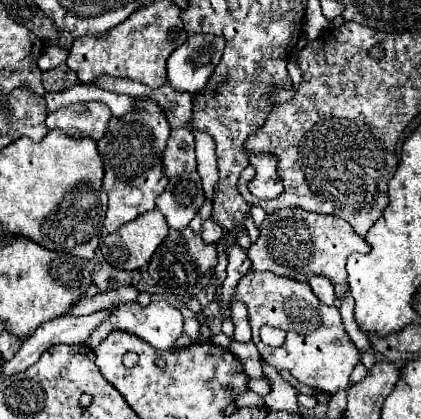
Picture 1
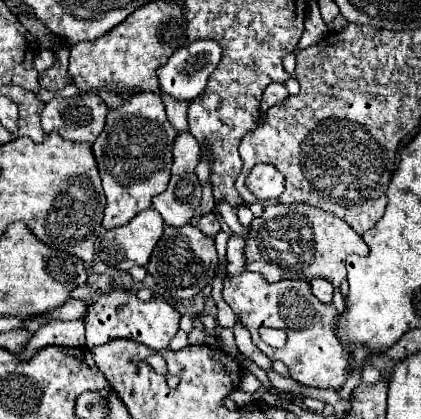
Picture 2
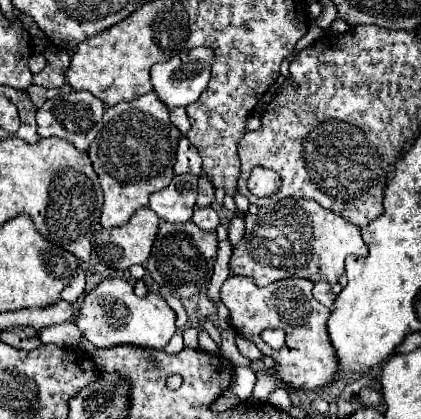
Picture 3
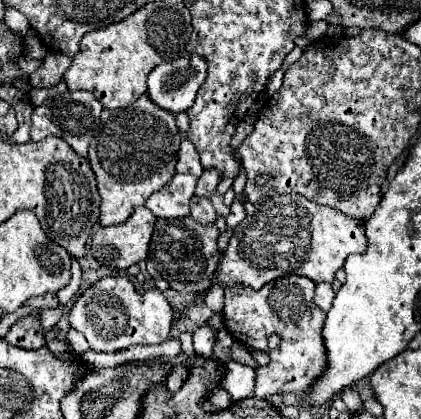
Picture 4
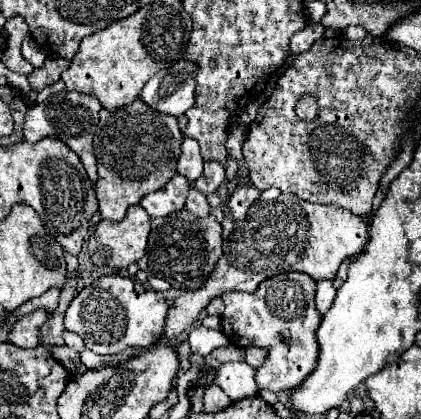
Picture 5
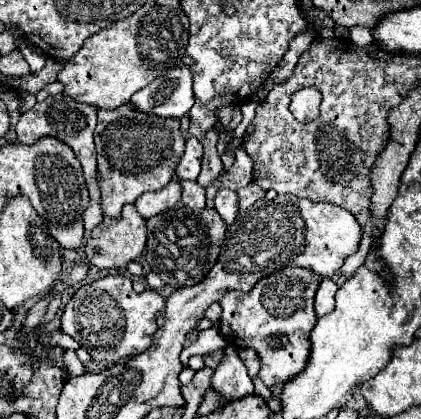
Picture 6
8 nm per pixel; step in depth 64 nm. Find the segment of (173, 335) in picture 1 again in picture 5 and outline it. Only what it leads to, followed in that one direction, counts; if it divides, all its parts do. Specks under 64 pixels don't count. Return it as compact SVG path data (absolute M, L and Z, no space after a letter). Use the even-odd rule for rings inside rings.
M104 276L86 286L66 310L64 326L80 334L94 354L116 354L126 346L154 346L164 332L168 302L156 290L136 294L134 282L124 276Z

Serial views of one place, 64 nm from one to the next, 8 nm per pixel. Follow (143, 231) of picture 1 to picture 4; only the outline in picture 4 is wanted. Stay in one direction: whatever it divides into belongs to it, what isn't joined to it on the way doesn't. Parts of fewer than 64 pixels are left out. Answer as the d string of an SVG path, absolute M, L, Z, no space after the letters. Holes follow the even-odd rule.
M138 206L124 224L100 228L100 232L110 232L110 236L114 236L114 248L124 248L124 270L146 260L154 224L156 216L148 212L146 206Z

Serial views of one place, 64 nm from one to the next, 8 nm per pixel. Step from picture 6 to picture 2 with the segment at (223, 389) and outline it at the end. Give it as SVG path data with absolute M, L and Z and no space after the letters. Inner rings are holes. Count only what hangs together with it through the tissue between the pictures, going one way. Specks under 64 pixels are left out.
M246 372L246 374L242 376L240 388L242 388L244 392L256 392L260 386L262 386L262 384L260 384L260 380L258 380L258 378L256 378L252 372Z

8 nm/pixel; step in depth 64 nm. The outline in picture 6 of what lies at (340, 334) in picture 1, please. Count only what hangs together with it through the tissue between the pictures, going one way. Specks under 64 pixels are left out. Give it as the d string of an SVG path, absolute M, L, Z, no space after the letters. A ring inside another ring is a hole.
M284 268L262 278L252 292L244 294L240 290L228 290L222 300L220 334L234 348L254 348L262 360L258 378L268 386L284 386L288 380L296 378L308 364L310 358L310 332L318 322L314 312L314 294L320 284L320 276L308 272L306 268ZM270 336L276 336L280 346L270 346Z

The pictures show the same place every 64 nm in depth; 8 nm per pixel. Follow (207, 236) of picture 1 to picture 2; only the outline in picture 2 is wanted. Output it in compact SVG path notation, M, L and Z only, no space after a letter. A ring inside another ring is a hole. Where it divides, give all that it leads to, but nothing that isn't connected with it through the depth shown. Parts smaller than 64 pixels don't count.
M214 212L210 214L204 214L198 222L198 228L206 234L206 236L216 236L220 232L220 222L218 222L218 216Z

